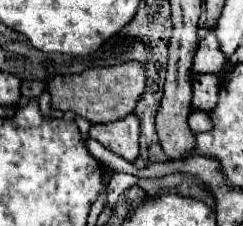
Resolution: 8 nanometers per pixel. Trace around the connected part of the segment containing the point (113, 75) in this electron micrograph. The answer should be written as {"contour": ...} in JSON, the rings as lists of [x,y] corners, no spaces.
{"contour":[[[122,63],[116,67],[90,69],[80,75],[56,75],[46,83],[46,91],[50,93],[52,109],[72,111],[90,123],[110,123],[130,115],[144,93],[146,77],[144,67],[138,63]]]}

